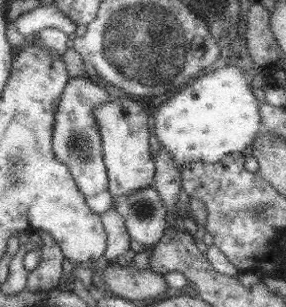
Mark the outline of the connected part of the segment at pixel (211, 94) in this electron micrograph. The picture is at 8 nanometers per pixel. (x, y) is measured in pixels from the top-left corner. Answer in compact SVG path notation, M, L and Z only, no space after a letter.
M231 63L182 87L154 113L154 134L159 145L173 154L179 166L191 162L217 163L224 155L243 151L260 132L258 101L249 86L241 67Z

